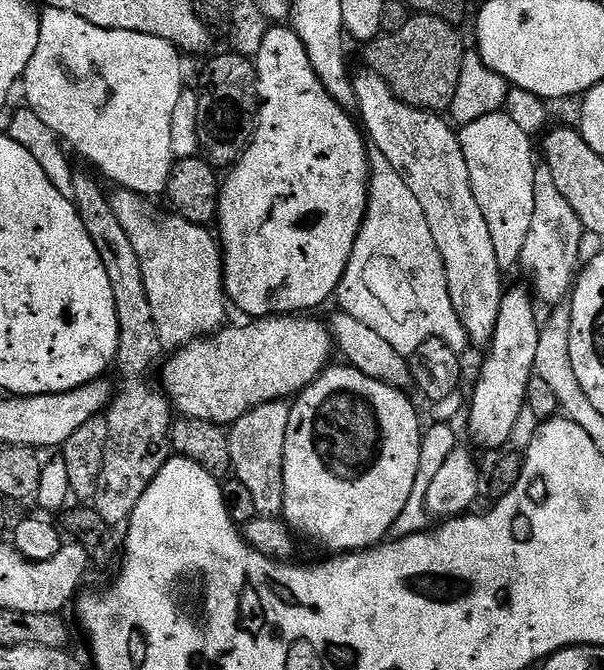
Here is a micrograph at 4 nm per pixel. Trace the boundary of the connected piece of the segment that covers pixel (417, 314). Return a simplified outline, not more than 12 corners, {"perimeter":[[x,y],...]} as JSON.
{"perimeter":[[369,151],[368,209],[335,299],[405,358],[463,353],[410,186]]}

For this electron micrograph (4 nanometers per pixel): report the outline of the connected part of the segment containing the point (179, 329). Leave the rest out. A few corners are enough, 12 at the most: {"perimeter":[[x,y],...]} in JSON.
{"perimeter":[[110,196],[160,341],[225,327],[222,249],[205,225]]}

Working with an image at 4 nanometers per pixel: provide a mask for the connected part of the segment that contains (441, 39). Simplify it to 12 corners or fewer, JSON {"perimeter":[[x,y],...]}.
{"perimeter":[[428,13],[369,43],[365,64],[402,102],[454,100],[466,46]]}

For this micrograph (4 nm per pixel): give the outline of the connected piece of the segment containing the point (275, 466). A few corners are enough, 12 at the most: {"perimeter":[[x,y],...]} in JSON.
{"perimeter":[[271,400],[228,432],[258,516],[284,510],[290,407]]}

